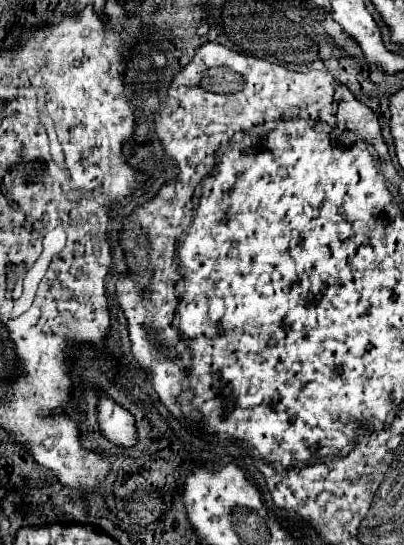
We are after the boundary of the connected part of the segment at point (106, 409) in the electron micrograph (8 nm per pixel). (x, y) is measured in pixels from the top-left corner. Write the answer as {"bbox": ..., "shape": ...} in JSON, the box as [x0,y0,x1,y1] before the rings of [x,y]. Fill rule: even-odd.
{"bbox":[98,393,136,447],"shape":[[[104,393],[98,397],[98,425],[100,433],[114,443],[124,447],[132,447],[136,443],[134,417]]]}

